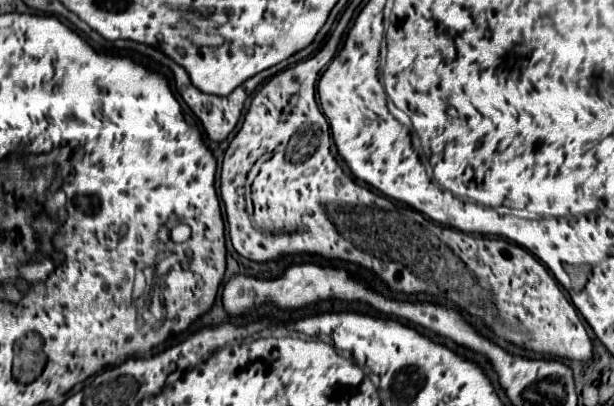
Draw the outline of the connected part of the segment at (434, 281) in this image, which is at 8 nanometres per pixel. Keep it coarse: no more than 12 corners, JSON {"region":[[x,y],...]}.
{"region":[[313,56],[267,80],[225,152],[233,248],[355,262],[447,292],[499,338],[589,360],[559,282],[439,226],[331,154]]}

